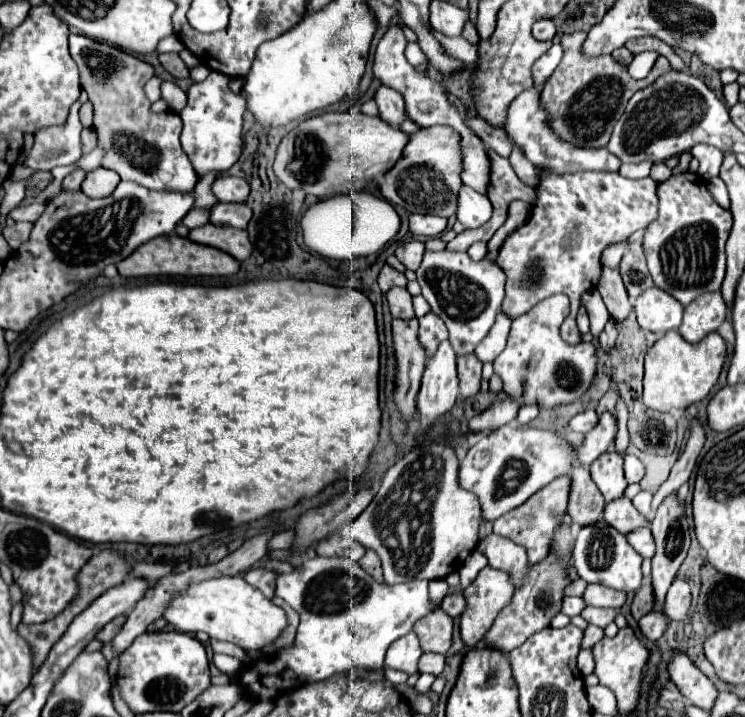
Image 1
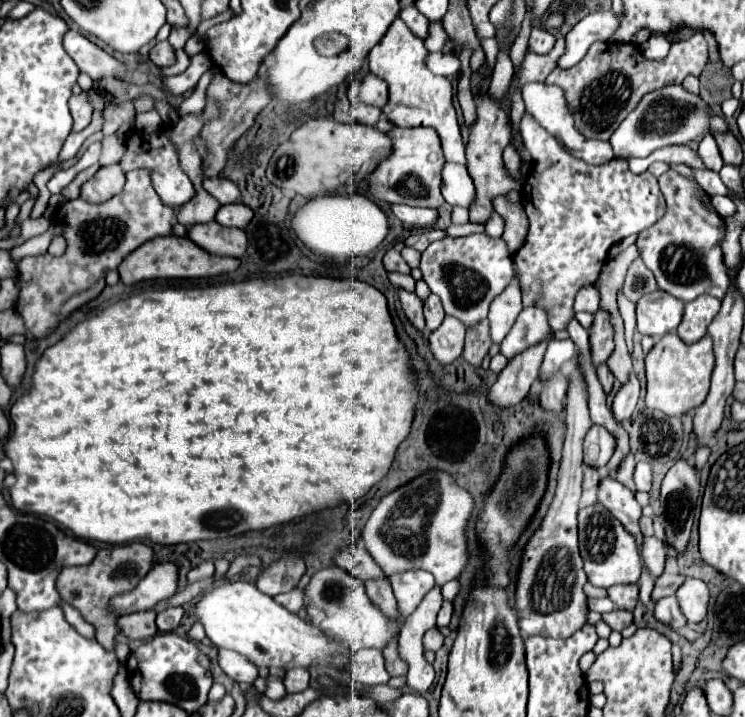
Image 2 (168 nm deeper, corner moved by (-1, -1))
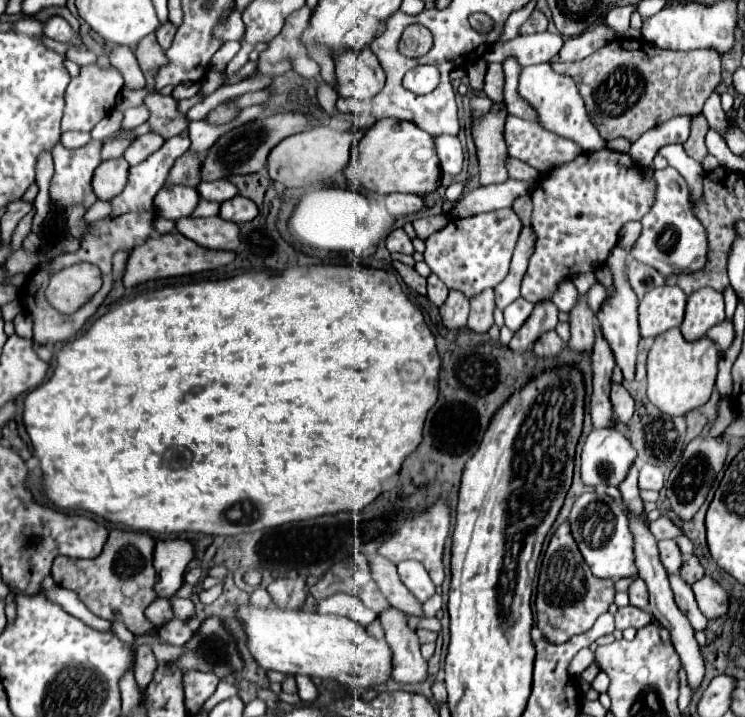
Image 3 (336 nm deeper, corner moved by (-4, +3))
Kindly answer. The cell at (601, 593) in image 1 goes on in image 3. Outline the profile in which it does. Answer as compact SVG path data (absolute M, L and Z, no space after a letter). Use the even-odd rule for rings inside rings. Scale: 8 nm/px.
M637 576L633 582L631 582L631 586L629 586L629 590L627 590L627 594L629 594L629 600L631 600L631 604L633 606L637 606L637 608L643 608L643 610L649 610L649 598L647 598L647 588L645 588L645 582Z

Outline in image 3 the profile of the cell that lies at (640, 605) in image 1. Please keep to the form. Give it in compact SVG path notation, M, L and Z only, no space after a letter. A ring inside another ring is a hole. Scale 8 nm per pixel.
M691 556L687 562L683 562L681 570L679 570L679 576L687 582L687 584L693 584L697 578L703 576L703 566L699 564L699 560L695 556Z

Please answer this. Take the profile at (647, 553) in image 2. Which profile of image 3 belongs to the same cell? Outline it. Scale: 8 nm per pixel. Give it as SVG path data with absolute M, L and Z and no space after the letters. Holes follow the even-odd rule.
M661 540L659 542L659 556L661 564L669 574L677 574L681 568L681 552L675 544L675 540Z

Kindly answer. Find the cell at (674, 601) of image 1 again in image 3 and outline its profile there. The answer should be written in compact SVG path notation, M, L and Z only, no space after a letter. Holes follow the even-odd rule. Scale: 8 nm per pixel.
M703 576L701 580L697 580L693 586L693 594L695 600L699 604L699 610L707 616L707 618L719 618L727 612L729 608L729 598L727 592L709 576Z

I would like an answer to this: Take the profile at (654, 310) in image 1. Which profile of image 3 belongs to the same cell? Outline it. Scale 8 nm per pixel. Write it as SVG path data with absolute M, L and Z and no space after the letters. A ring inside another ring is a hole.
M677 286L649 290L639 302L639 328L643 338L655 338L683 322L687 296Z

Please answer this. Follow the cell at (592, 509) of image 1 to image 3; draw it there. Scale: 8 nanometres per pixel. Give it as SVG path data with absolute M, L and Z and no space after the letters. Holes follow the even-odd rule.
M555 330L553 332L547 332L547 334L543 334L543 338L535 344L535 348L533 348L533 352L539 356L539 358L545 358L545 360L549 360L549 358L557 358L561 352L563 352L563 340L555 334Z

